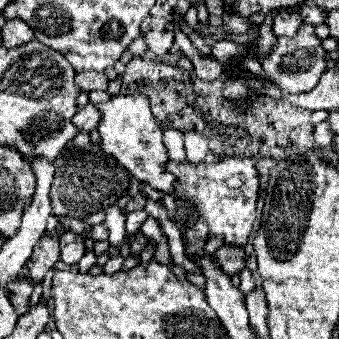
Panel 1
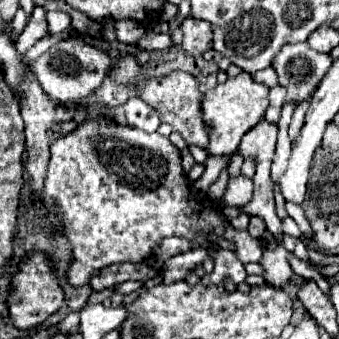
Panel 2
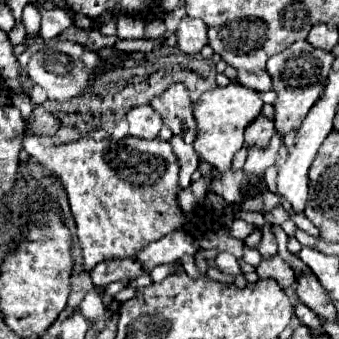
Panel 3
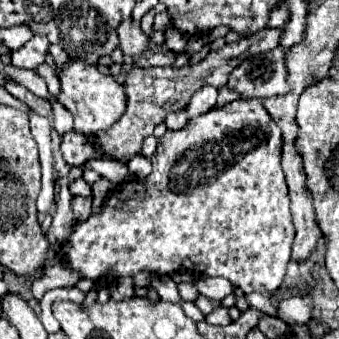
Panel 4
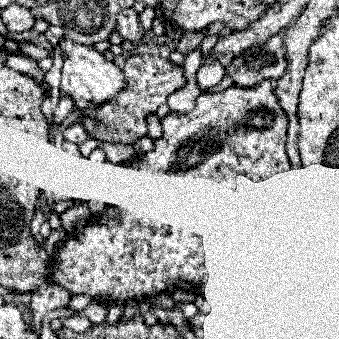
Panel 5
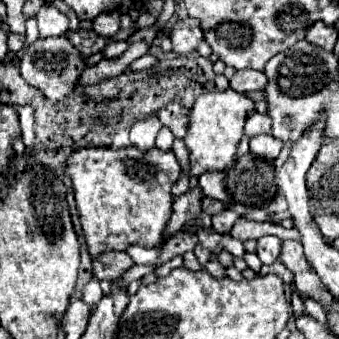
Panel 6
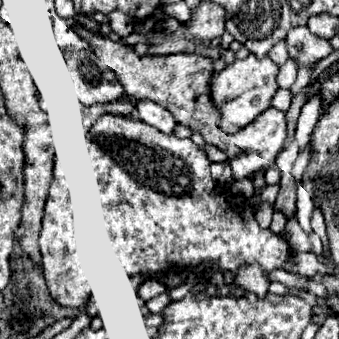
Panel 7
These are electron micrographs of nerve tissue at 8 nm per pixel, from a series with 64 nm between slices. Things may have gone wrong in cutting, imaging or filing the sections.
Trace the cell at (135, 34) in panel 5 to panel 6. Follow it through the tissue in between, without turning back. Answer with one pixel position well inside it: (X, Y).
(186, 34)

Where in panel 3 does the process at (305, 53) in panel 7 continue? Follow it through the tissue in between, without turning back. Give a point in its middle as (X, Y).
(298, 75)

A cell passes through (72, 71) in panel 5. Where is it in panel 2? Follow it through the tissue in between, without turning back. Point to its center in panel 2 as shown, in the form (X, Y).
(230, 109)

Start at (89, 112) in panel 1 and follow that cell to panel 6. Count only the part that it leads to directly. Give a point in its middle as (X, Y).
(256, 124)

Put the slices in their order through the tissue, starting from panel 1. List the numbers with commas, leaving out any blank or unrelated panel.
1, 6, 3, 2, 7, 4, 5

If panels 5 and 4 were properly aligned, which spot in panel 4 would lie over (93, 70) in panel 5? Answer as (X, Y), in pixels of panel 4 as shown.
(89, 86)

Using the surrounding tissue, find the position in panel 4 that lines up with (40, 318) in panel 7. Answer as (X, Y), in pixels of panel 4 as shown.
(291, 302)

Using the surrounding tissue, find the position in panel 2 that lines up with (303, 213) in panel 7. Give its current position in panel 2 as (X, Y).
(283, 208)

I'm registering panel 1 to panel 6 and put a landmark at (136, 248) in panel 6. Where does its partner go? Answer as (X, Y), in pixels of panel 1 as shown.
(202, 248)

